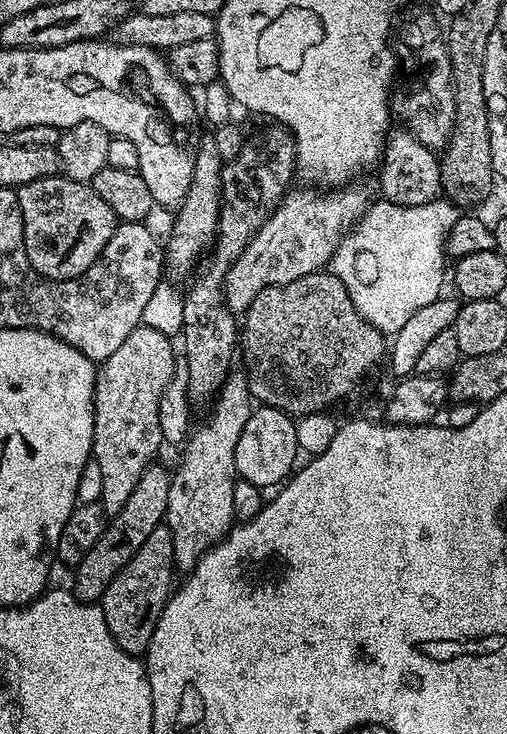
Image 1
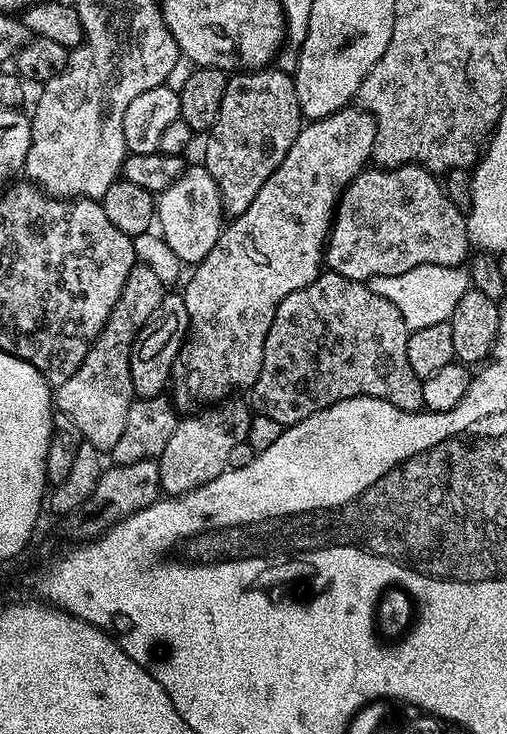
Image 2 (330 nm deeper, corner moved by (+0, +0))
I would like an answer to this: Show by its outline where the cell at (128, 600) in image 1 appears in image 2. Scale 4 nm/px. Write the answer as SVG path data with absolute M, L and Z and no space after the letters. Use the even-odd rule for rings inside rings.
M229 398L219 401L218 406L208 406L205 412L196 412L193 416L177 419L174 435L166 442L166 450L158 458L160 466L160 486L169 496L181 496L206 482L214 482L218 474L227 472L230 453L234 446L248 439L250 422L254 412L249 401Z

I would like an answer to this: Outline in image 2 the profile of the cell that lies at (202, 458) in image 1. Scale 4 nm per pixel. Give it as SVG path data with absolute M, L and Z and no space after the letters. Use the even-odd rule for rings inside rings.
M359 106L339 108L338 111L326 118L305 123L301 127L298 138L294 138L294 146L290 146L290 150L286 154L286 158L282 158L278 170L274 170L274 174L270 174L270 178L266 178L266 186L262 186L262 190L258 190L254 202L250 202L250 206L246 206L246 210L225 227L218 242L214 242L214 250L210 250L210 254L206 254L206 258L202 258L202 262L191 269L192 277L189 278L188 285L182 289L186 314L188 315L188 335L185 336L183 344L180 345L180 355L176 365L172 368L172 380L176 382L180 380L180 388L186 395L197 396L200 400L208 400L204 402L219 402L229 399L235 393L232 392L235 388L251 389L262 370L262 354L266 346L266 334L270 334L270 322L274 322L274 314L278 310L282 298L286 298L286 294L294 294L294 290L302 290L302 286L314 282L316 277L320 275L324 264L324 249L328 243L332 217L336 211L340 193L347 188L348 183L356 175L369 167L375 137L376 117L370 112L365 112Z

